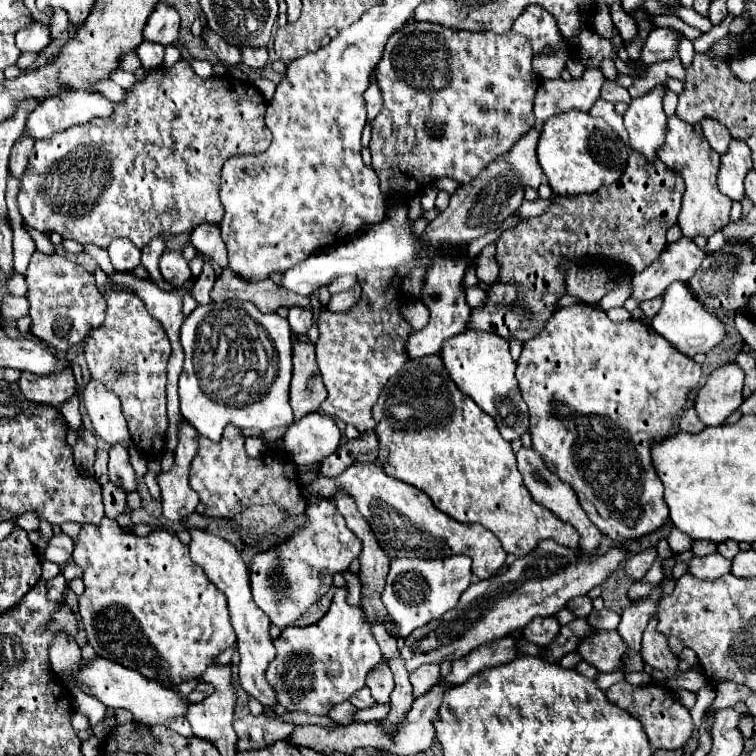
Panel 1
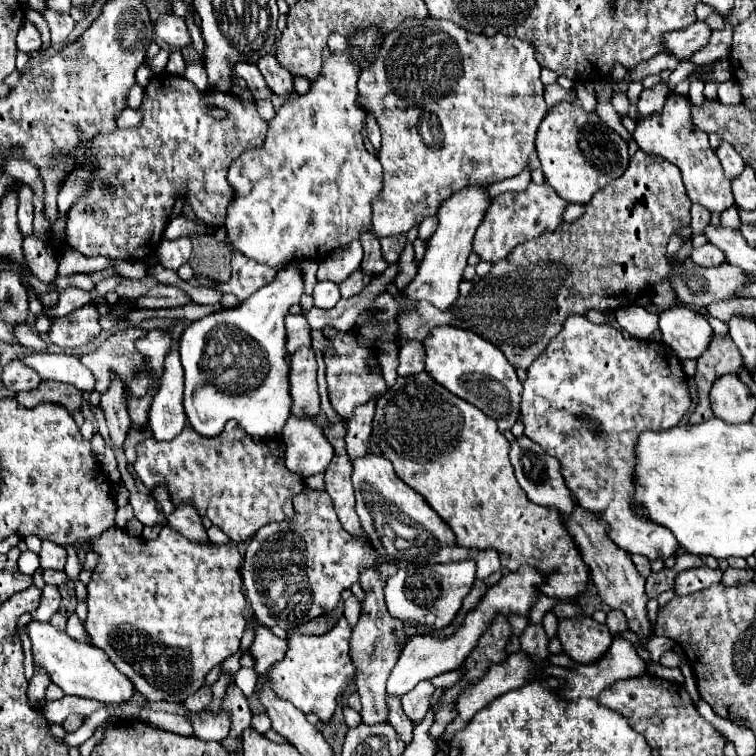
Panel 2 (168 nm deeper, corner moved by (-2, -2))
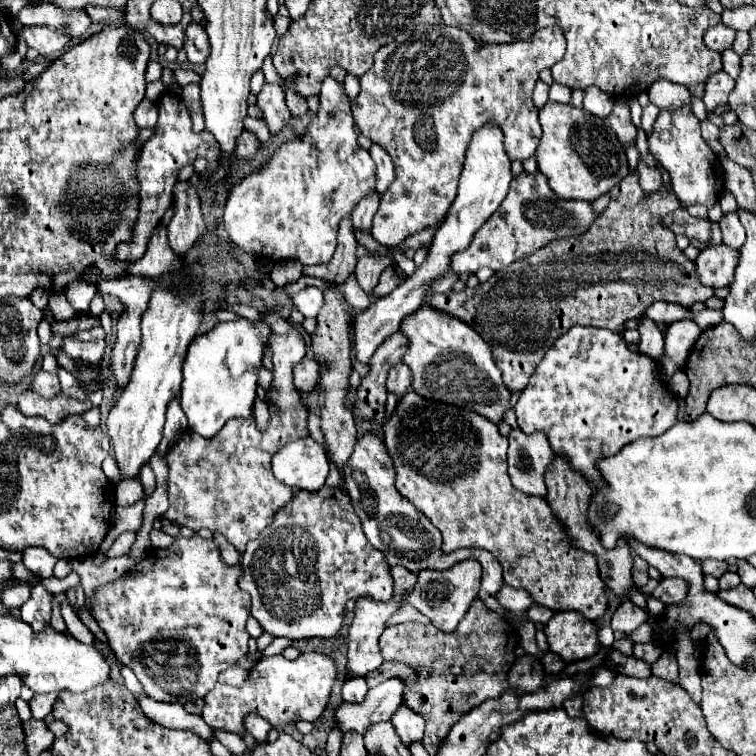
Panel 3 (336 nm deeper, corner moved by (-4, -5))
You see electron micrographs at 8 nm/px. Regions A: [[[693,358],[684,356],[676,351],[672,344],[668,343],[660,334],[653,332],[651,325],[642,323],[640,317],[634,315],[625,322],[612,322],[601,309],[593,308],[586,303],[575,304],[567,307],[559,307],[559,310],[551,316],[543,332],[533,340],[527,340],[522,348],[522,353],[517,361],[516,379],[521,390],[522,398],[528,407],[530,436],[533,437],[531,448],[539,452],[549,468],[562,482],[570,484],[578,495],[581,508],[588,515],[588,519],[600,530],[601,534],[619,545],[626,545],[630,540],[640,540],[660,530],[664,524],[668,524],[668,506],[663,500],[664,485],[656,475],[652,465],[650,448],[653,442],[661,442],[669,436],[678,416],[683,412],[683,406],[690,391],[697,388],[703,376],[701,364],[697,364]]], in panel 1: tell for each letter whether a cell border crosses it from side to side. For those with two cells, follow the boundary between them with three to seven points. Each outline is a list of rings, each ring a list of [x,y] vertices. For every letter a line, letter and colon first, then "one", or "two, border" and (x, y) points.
A: one

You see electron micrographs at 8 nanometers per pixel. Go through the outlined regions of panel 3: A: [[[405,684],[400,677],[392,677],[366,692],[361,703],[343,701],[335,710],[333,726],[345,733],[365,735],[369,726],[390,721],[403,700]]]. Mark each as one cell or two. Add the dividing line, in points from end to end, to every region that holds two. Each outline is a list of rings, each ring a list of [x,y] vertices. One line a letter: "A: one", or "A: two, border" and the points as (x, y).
A: one

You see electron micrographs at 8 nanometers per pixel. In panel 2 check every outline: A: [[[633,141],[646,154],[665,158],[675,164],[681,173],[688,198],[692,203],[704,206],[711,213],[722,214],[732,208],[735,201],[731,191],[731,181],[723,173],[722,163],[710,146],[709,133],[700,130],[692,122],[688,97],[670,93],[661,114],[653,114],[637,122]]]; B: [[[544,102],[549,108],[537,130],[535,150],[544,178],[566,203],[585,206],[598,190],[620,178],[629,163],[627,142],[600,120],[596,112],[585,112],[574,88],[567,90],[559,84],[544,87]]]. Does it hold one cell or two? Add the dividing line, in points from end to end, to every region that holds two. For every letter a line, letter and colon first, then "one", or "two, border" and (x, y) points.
A: one
B: two, border (577, 103), (565, 100), (549, 108)

